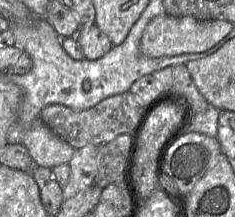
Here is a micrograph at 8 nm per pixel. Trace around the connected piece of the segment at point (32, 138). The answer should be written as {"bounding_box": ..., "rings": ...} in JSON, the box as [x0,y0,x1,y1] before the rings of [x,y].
{"bounding_box":[21,119,75,168],"rings":[[[41,119],[34,121],[25,131],[21,143],[37,166],[54,168],[69,164],[75,149],[54,133]]]}

